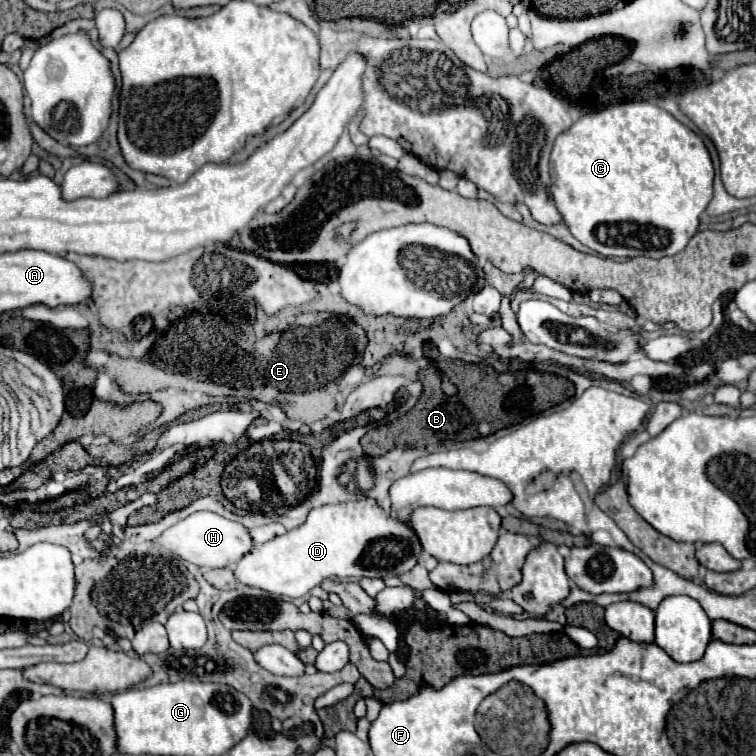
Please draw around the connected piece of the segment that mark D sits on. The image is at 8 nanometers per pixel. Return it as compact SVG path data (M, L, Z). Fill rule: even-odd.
M372 498L358 500L358 502L344 502L344 504L328 504L314 508L306 522L296 528L288 530L286 534L262 544L254 546L248 554L240 558L240 562L234 566L234 578L240 584L254 586L278 596L288 598L300 598L308 594L314 586L322 584L326 578L384 578L384 576L398 576L402 572L408 572L418 562L418 554L422 552L422 546L416 538L416 534L406 526L406 518L402 522L394 520L384 512Z

